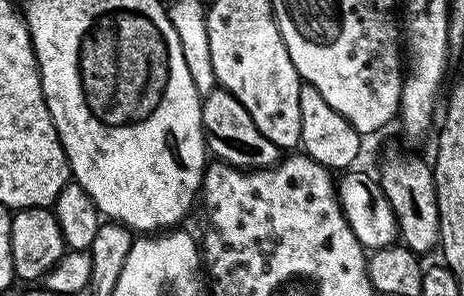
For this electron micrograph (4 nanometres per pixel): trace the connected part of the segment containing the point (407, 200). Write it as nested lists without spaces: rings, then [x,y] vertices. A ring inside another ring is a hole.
[[[390,153],[382,161],[380,184],[388,203],[392,203],[401,244],[419,255],[425,255],[429,249],[433,250],[437,246],[440,231],[433,168],[410,153]]]

